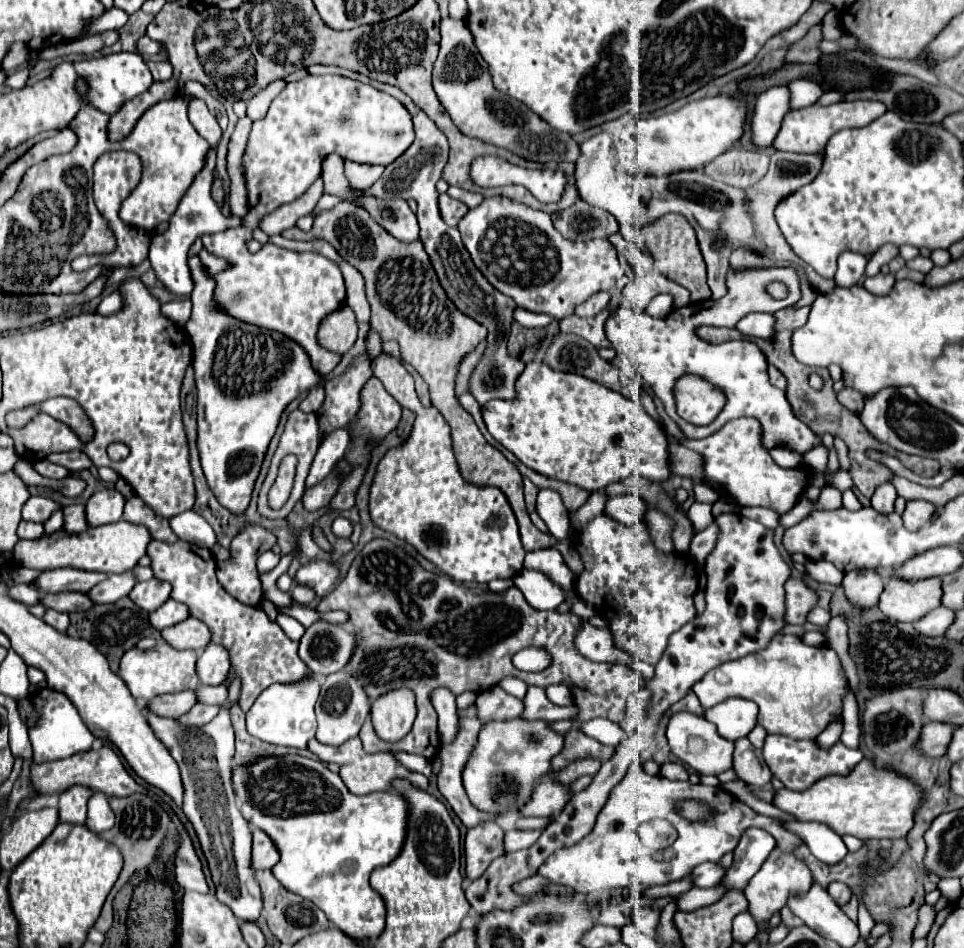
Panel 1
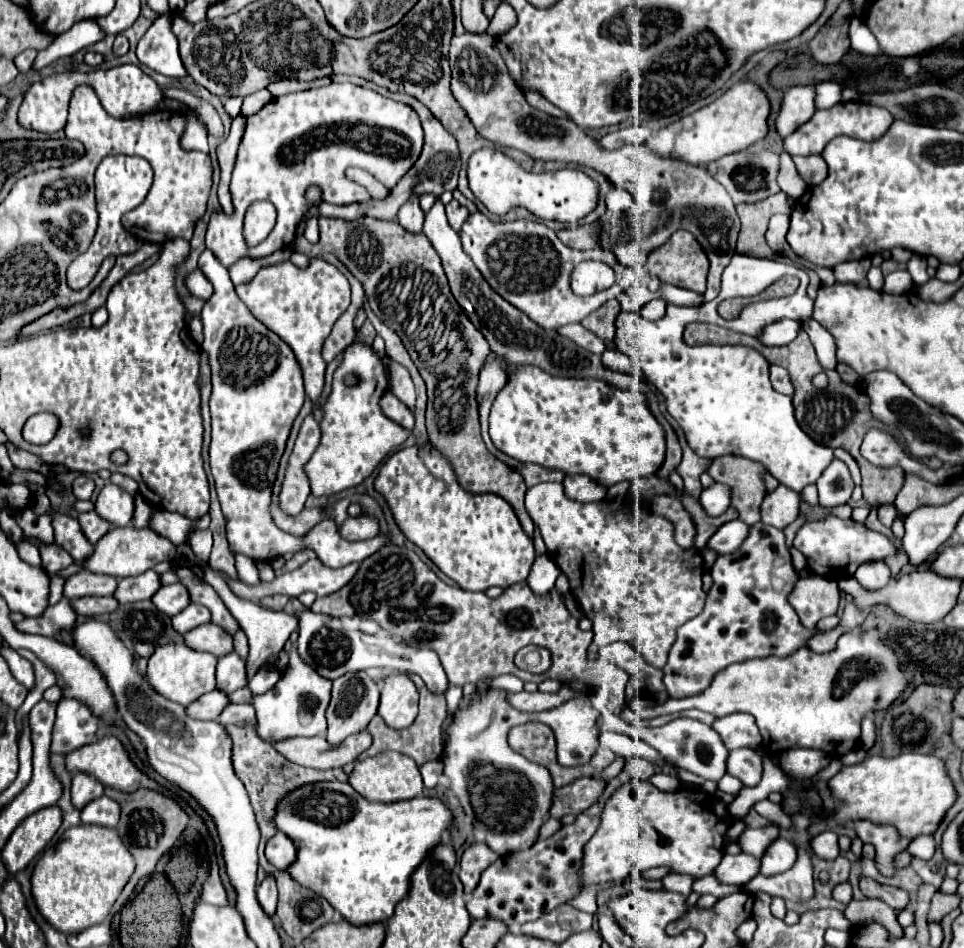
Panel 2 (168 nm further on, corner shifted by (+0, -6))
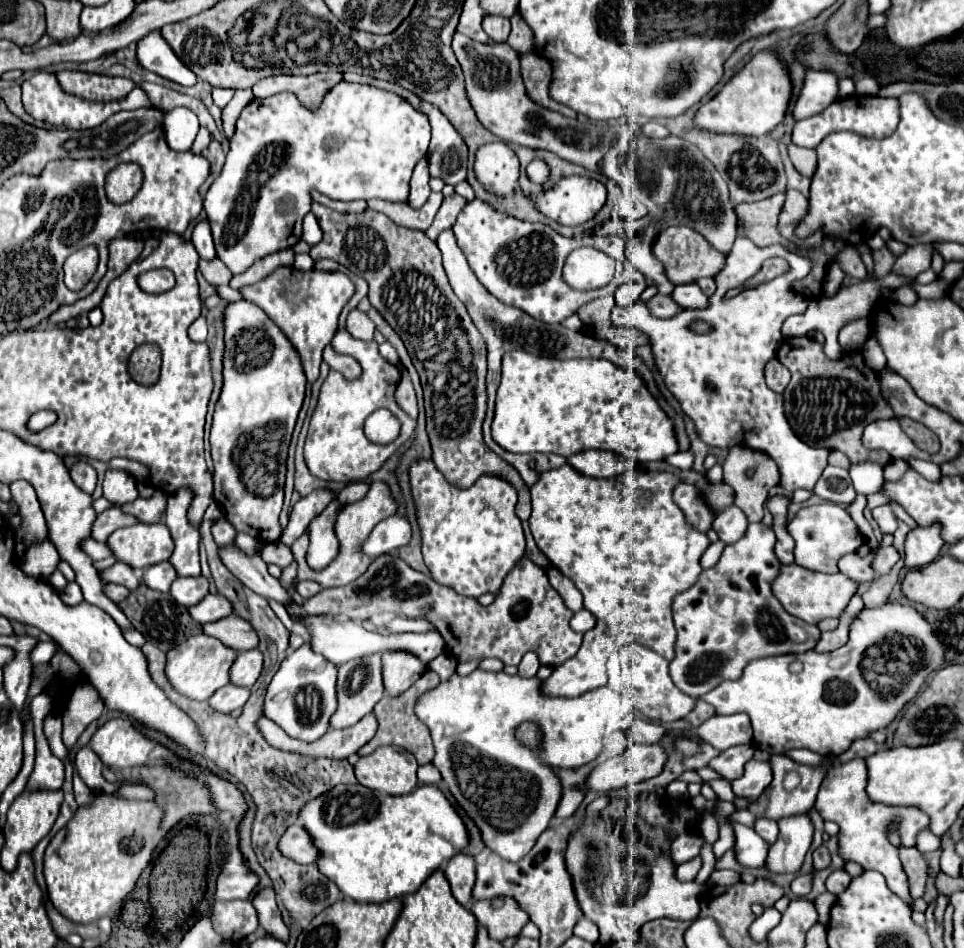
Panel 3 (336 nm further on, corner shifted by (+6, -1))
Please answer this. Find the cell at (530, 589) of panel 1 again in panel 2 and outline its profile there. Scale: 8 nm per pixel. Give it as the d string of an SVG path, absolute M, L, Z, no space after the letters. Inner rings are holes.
M542 554L536 558L536 564L532 566L526 584L536 596L548 596L550 592L554 592L554 582L558 574L560 574L558 564L554 564L550 554Z

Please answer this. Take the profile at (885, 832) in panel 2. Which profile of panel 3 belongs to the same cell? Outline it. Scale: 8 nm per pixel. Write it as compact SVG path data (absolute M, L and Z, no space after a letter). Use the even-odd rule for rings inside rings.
M852 759L848 763L836 765L826 775L824 783L820 785L818 799L814 803L814 809L822 815L824 821L836 821L840 827L838 831L838 855L844 859L844 863L854 861L862 869L876 869L884 875L890 891L904 899L904 903L914 903L910 897L910 885L906 871L898 857L898 847L894 847L888 837L886 829L894 819L900 819L900 839L904 847L916 845L916 835L924 829L928 829L928 815L920 811L918 807L890 807L884 803L874 803L866 795L866 781L868 781L868 769L864 759Z

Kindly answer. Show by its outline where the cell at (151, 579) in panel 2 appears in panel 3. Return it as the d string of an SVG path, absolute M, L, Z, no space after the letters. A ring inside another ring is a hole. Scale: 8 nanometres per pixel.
M162 561L162 563L156 563L144 571L142 583L150 589L156 589L156 591L170 591L170 585L176 577L178 577L178 573L172 567L172 563Z

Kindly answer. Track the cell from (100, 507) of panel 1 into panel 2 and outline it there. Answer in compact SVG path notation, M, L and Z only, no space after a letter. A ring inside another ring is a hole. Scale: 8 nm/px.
M106 484L94 504L94 512L114 526L128 526L134 512L134 498L114 484Z

